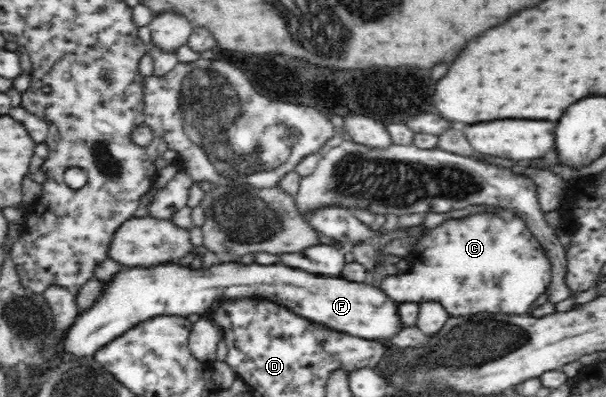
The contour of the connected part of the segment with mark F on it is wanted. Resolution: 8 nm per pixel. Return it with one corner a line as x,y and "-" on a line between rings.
166,263
166,265
156,265
156,267
130,266
118,270
112,277
108,278
108,283
104,285
104,291
96,299
96,303
88,309
80,311
80,315
71,322
72,327
66,331
62,345
64,345
64,351
70,355
76,355
76,357
93,356
98,349
108,345
115,337
120,337
141,321
146,321
151,317
156,317
156,315
188,316
197,313
204,316
204,311
208,311
214,301
254,300
256,297
258,300
273,301
300,317
327,325
330,329
354,337
370,338
370,340
382,343
386,340
389,341
390,337
399,333
403,328
397,310
398,303
369,281
348,281
346,278
315,274
280,263
270,265
220,263
220,265
212,265
208,269
190,269
190,267
180,267
176,263

